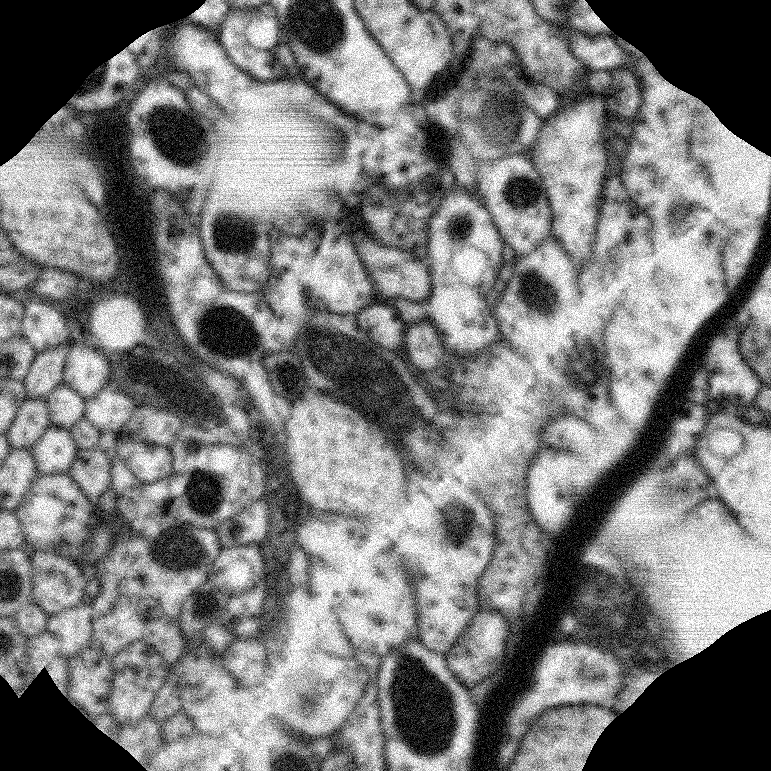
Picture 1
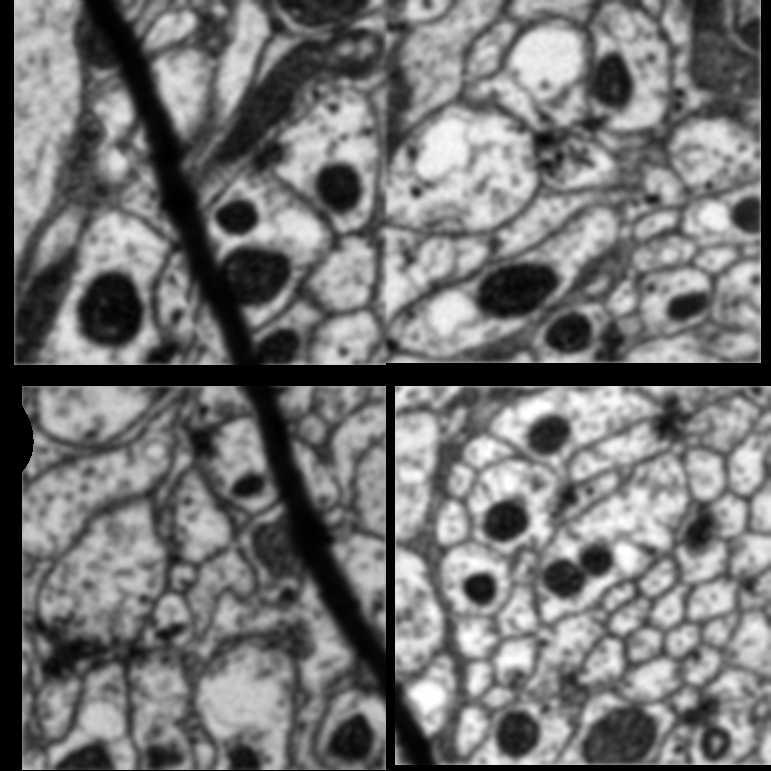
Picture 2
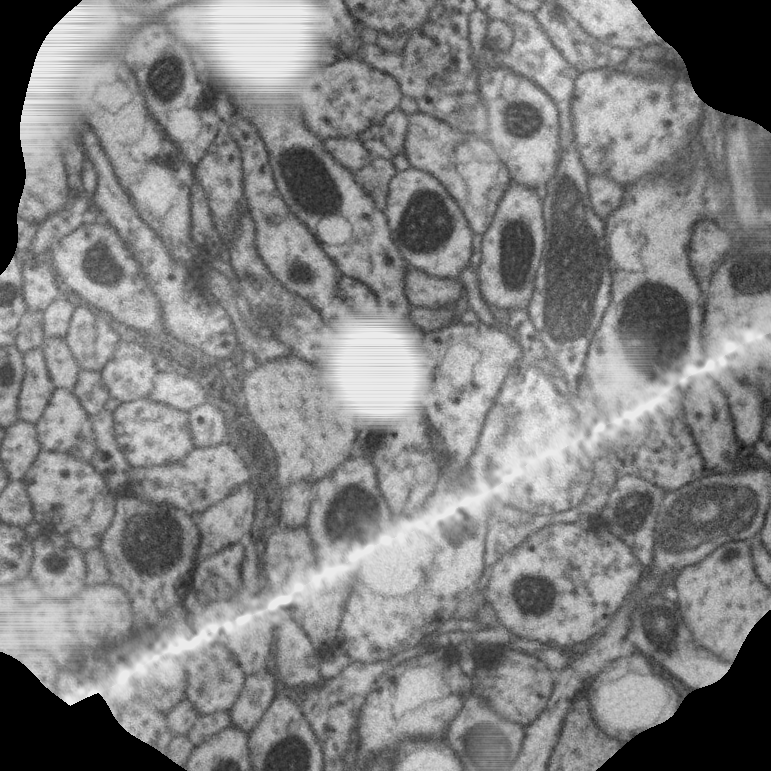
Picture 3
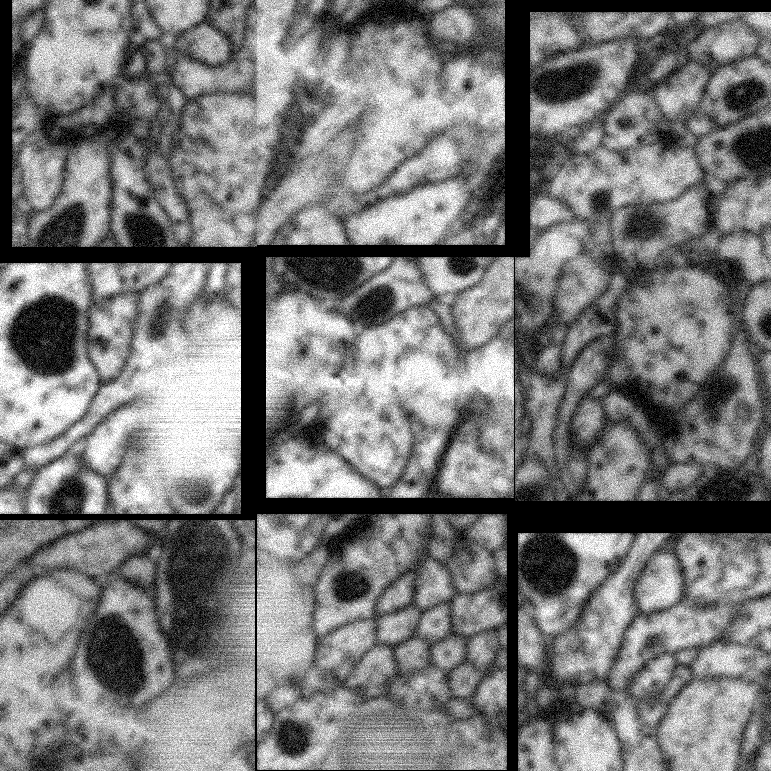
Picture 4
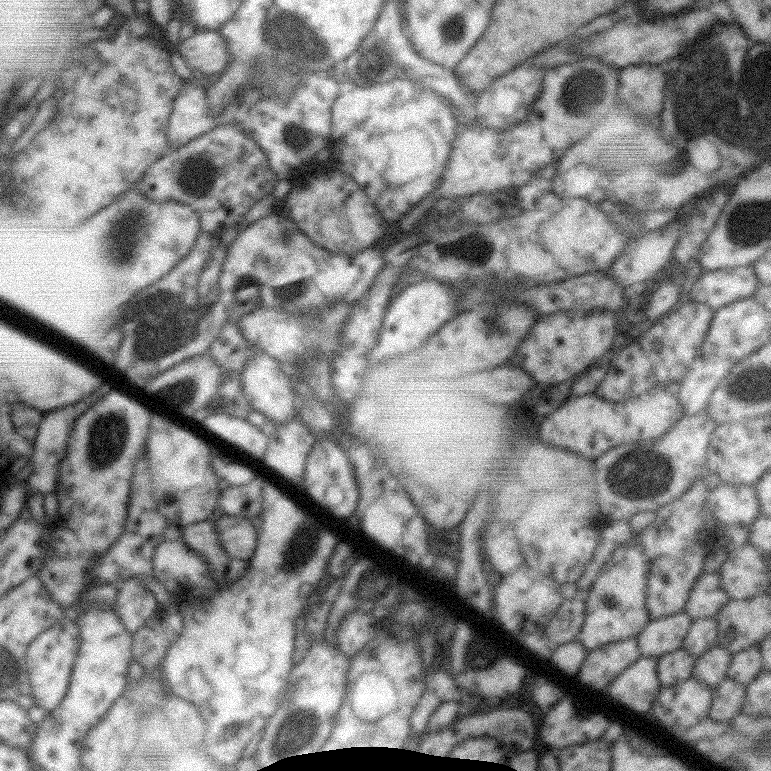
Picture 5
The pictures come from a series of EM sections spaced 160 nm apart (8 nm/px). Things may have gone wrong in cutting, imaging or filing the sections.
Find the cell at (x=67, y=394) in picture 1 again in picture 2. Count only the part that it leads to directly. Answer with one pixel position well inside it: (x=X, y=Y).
(x=513, y=664)

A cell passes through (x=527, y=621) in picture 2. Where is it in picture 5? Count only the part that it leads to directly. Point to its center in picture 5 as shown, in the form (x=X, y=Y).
(x=564, y=628)

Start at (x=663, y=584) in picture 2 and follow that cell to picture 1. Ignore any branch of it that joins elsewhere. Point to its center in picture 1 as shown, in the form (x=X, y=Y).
(x=5, y=533)

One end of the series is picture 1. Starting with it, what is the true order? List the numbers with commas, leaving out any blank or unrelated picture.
1, 3, 5, 4, 2

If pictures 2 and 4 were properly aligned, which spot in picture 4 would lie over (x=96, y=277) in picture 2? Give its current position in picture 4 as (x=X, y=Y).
(x=41, y=308)

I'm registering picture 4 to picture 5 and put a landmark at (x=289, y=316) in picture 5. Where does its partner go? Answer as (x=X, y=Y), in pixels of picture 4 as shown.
(x=549, y=591)

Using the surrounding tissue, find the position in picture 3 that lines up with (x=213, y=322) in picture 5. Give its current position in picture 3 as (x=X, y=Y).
(x=547, y=300)

